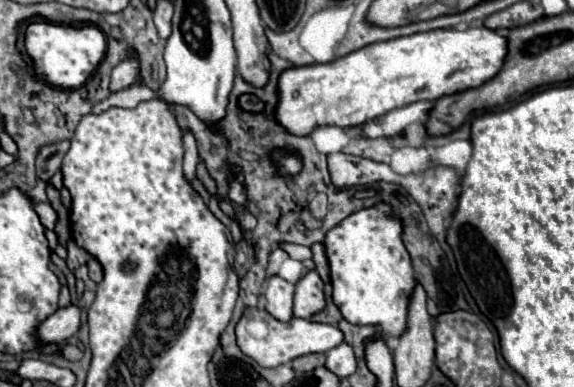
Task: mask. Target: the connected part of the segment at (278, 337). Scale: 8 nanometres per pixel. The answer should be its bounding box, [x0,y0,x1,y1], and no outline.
[236,307,344,367]

